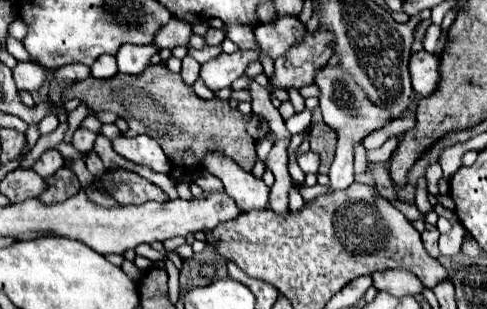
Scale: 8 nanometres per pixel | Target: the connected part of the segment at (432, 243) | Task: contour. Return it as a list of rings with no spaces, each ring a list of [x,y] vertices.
[[[428,229],[428,231],[424,231],[422,233],[422,243],[424,243],[424,247],[426,247],[426,251],[428,251],[428,255],[430,257],[434,257],[434,259],[440,259],[440,249],[438,249],[438,229]]]

